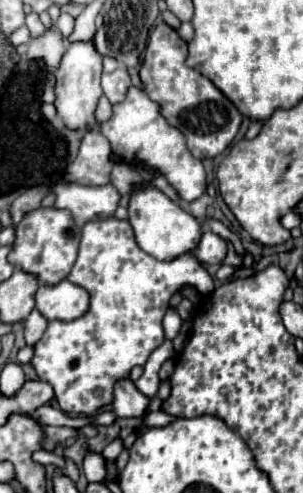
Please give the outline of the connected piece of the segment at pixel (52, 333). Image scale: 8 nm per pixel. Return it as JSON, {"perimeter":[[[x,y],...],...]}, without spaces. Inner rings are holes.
{"perimeter":[[[115,217],[103,221],[89,221],[87,225],[83,225],[79,255],[67,279],[89,291],[91,309],[83,317],[73,321],[49,321],[45,335],[35,345],[31,365],[41,381],[51,383],[63,411],[87,415],[109,405],[113,401],[115,381],[129,377],[129,371],[135,365],[143,365],[151,351],[165,341],[161,319],[169,309],[169,299],[173,293],[177,293],[183,285],[195,285],[197,291],[201,291],[203,295],[213,291],[211,275],[193,255],[181,255],[169,263],[161,263],[137,245],[131,223],[119,221]]]}

